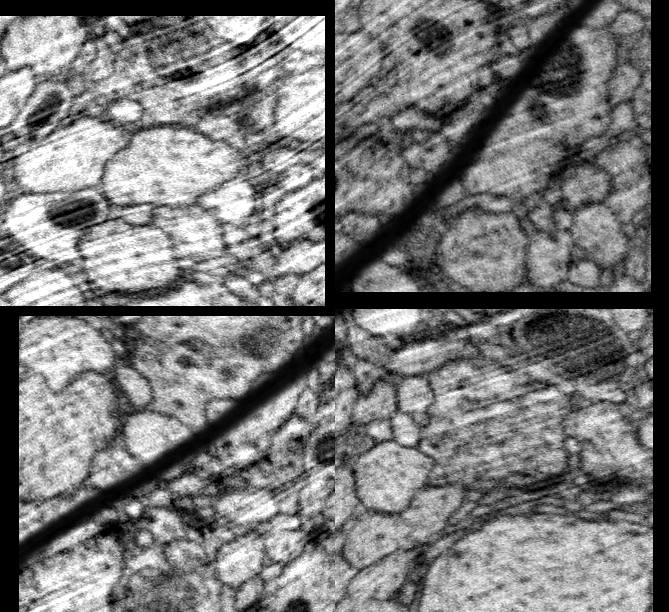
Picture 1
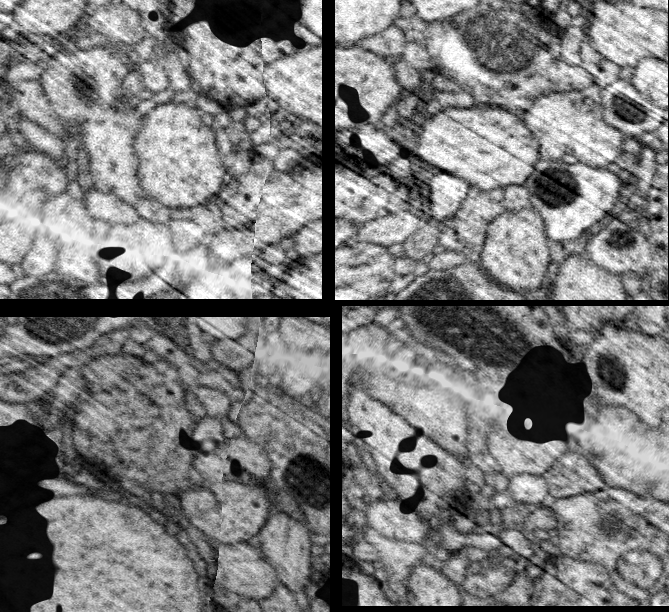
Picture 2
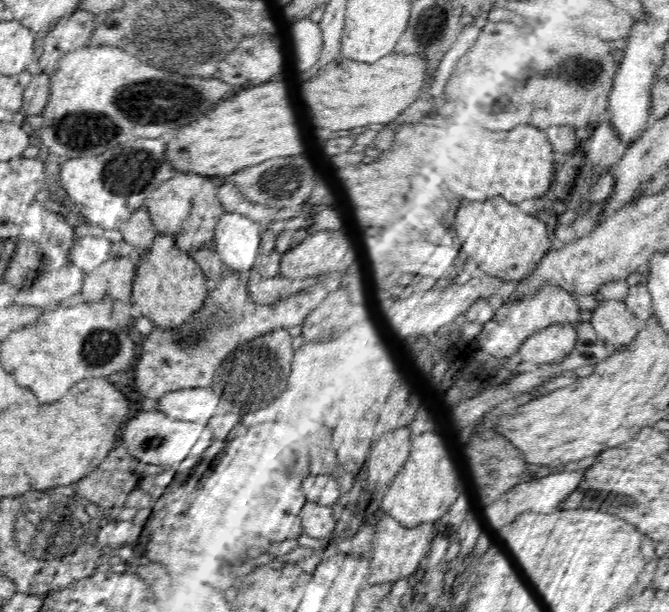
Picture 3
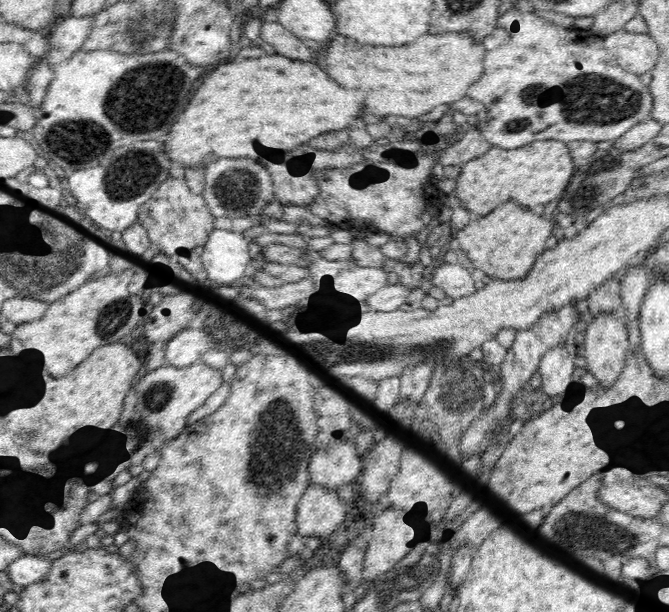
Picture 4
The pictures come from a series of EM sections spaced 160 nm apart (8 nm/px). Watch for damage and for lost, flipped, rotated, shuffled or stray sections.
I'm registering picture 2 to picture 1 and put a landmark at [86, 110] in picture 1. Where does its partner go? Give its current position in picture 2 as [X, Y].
[581, 102]

